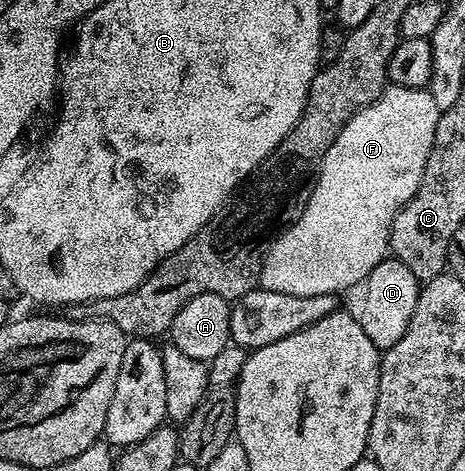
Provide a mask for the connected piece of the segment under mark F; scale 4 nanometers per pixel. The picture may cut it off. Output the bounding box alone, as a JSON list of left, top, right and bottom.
[261,84,439,296]

